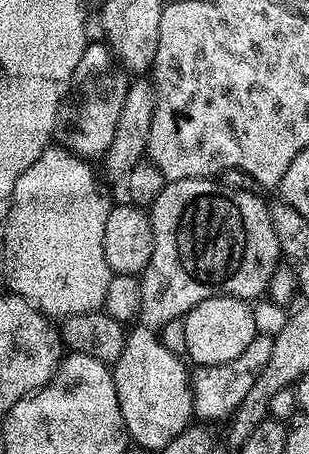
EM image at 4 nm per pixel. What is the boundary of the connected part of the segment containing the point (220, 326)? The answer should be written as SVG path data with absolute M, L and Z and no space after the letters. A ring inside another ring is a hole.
M235 296L208 298L184 317L186 356L194 366L216 366L220 362L232 362L232 358L237 358L256 335L259 333L256 330L253 307Z

